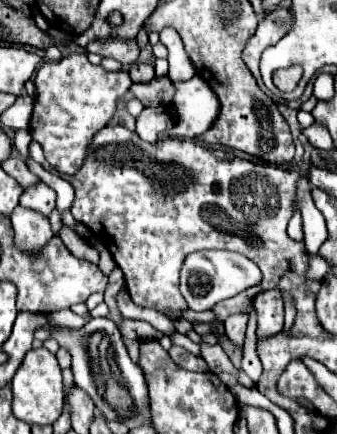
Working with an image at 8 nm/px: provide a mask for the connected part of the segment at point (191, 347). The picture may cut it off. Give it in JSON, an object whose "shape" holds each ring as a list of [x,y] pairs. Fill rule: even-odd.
{"shape":[[[175,332],[171,336],[171,341],[173,344],[185,347],[185,349],[187,349],[187,351],[191,352],[192,354],[199,357],[201,356],[199,344],[193,342],[186,335],[183,335],[179,332]]]}

